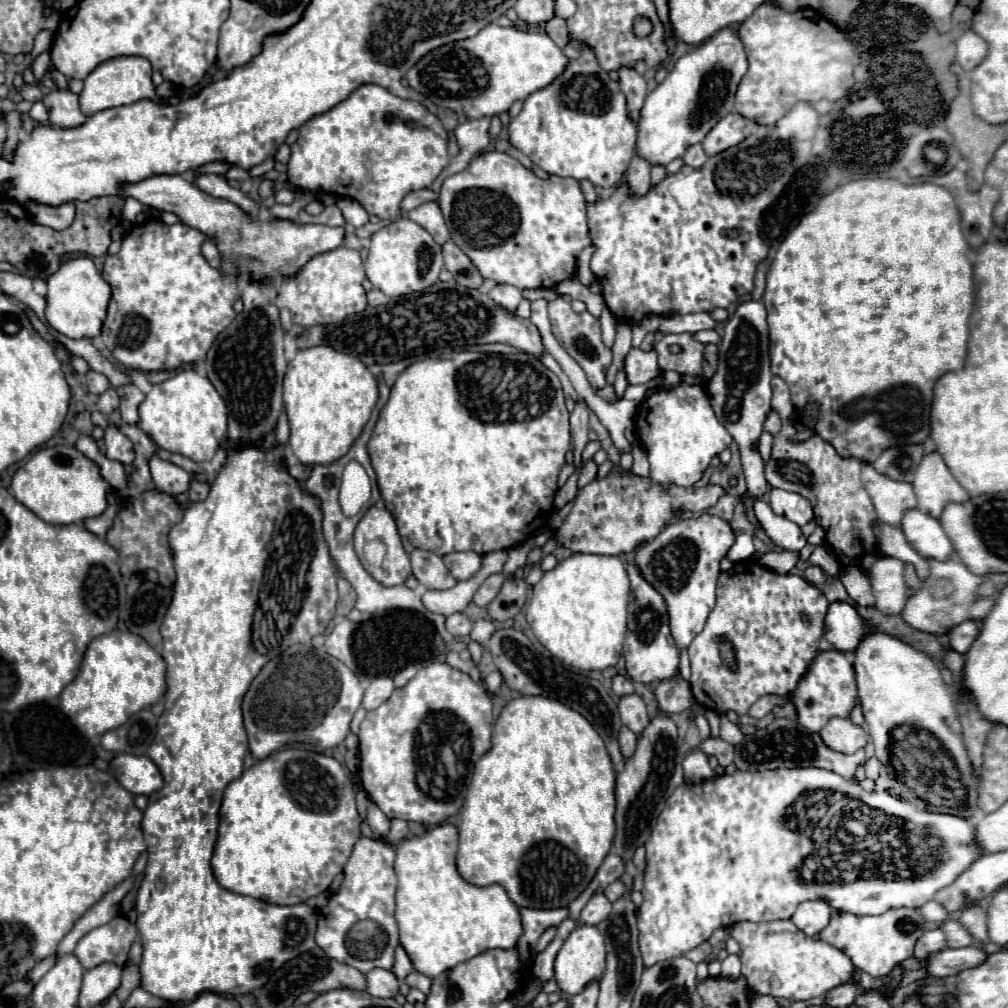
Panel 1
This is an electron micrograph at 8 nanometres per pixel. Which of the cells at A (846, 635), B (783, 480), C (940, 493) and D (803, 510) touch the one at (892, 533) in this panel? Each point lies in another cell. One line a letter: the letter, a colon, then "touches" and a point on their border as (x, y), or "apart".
A: apart
B: touches (875, 528)
C: apart
D: apart

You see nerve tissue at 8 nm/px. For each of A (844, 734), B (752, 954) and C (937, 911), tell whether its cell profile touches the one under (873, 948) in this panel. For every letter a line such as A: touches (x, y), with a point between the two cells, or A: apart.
A: apart
B: touches (841, 950)
C: touches (923, 917)

